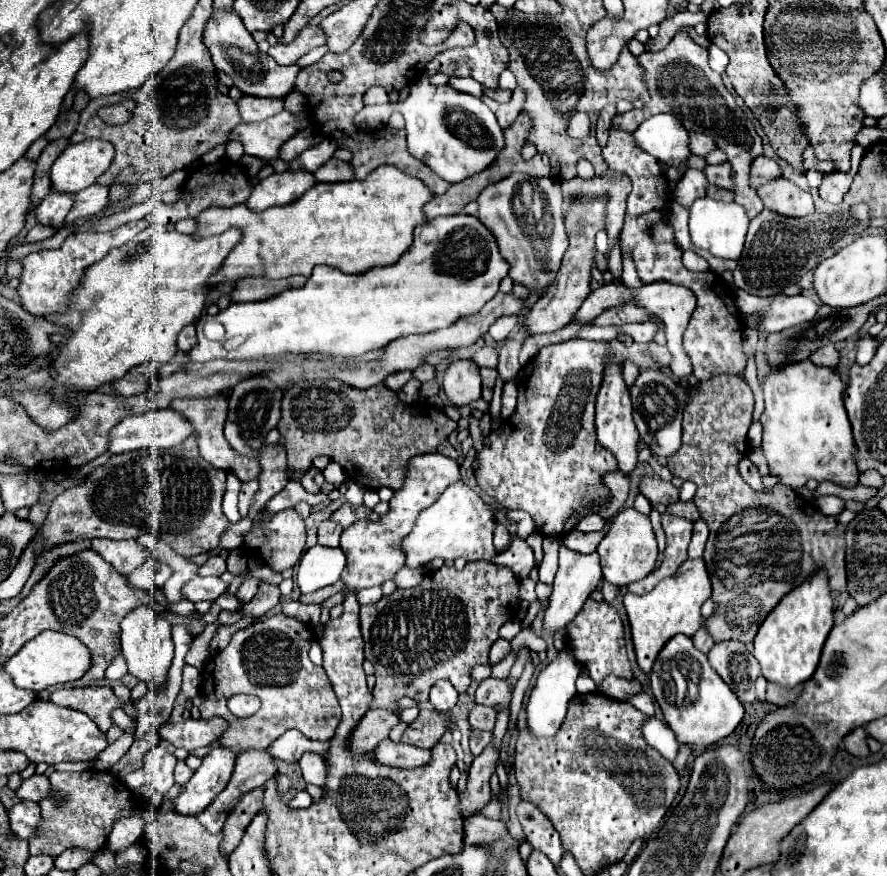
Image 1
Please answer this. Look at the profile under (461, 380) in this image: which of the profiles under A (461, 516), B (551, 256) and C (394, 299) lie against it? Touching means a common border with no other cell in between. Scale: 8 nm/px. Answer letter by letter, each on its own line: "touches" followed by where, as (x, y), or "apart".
A: apart
B: apart
C: apart

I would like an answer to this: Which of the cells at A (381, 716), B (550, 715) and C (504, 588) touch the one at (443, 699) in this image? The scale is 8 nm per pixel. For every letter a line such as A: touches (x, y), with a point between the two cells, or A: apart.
A: apart
B: apart
C: touches (447, 682)

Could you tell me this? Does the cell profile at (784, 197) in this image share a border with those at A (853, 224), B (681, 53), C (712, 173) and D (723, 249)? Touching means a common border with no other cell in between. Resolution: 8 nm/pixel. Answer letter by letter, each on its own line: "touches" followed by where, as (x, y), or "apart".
A: touches (788, 217)
B: touches (760, 198)
C: apart
D: apart

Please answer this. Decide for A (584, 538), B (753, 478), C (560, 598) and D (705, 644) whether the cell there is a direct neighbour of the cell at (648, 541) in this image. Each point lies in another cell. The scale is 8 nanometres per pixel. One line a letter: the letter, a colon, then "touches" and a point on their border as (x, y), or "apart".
A: touches (604, 534)
B: apart
C: touches (600, 564)
D: apart

